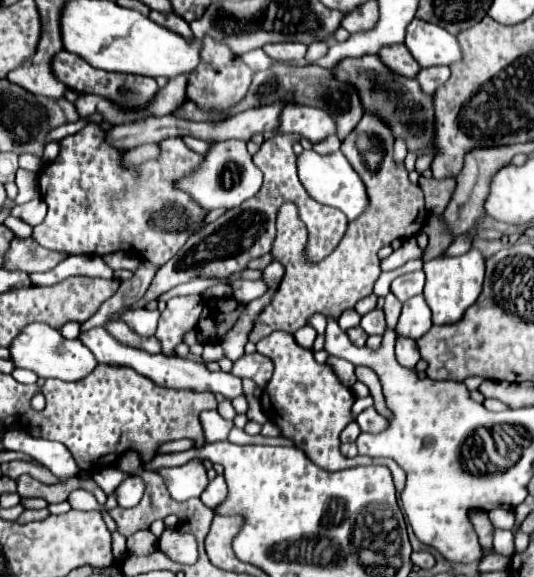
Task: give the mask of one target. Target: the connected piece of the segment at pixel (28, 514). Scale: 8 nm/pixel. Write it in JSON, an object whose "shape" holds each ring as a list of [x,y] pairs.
{"shape":[[[28,509],[28,511],[22,511],[22,515],[16,519],[16,523],[30,523],[30,521],[42,521],[42,519],[46,519],[50,513],[48,513],[48,509],[40,509],[40,511],[32,511],[32,509]]]}

